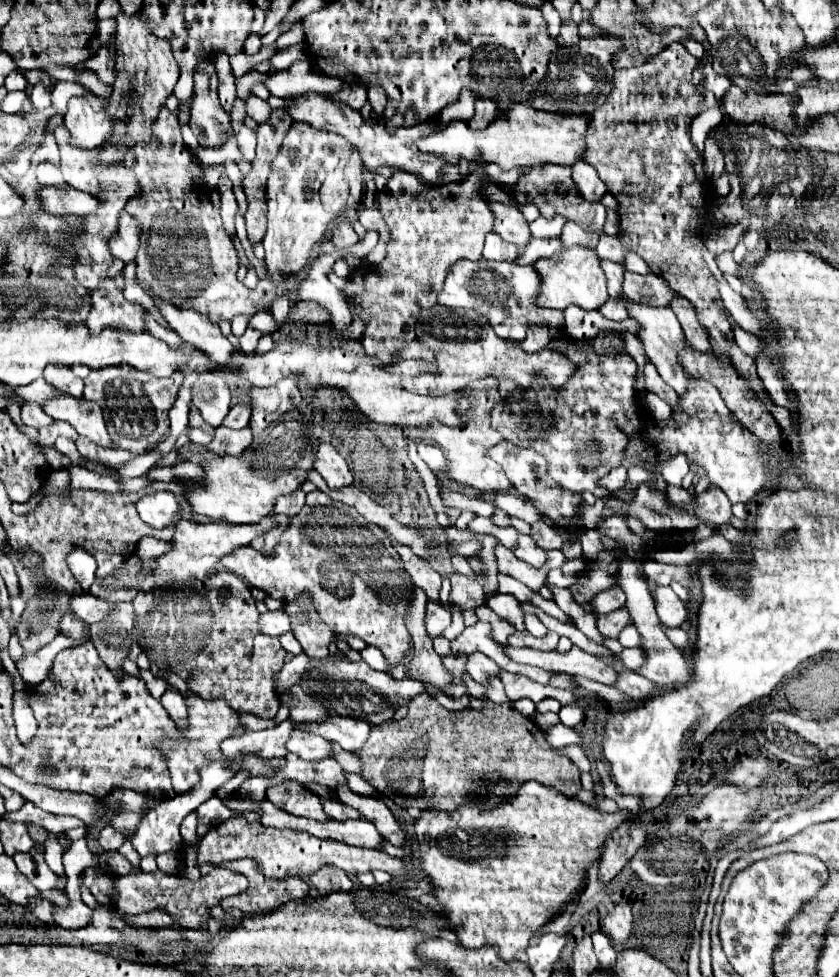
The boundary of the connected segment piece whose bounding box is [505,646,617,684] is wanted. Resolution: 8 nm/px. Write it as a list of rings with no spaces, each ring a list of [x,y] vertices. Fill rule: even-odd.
[[[505,646],[505,654],[519,662],[519,664],[531,664],[537,668],[543,668],[545,672],[555,674],[573,674],[573,676],[585,676],[603,684],[611,684],[617,678],[617,672],[609,666],[605,666],[601,660],[593,658],[593,654],[583,652],[581,648],[573,646],[569,652],[543,652],[535,648],[513,648]]]

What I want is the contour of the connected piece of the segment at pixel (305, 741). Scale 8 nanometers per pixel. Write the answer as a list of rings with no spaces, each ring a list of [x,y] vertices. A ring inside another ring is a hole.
[[[295,730],[287,742],[287,752],[295,752],[303,756],[303,760],[323,760],[331,758],[331,748],[329,740],[315,736],[311,732],[301,732]]]

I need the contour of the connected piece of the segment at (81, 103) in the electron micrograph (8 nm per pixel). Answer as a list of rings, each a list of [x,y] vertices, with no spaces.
[[[71,98],[65,114],[65,128],[71,134],[71,146],[75,148],[99,148],[107,142],[107,134],[111,134],[111,120],[105,112],[93,116],[89,112],[89,104],[85,98]]]

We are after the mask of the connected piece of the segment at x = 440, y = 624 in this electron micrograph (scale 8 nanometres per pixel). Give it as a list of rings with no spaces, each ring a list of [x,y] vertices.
[[[429,602],[427,604],[427,616],[425,616],[425,626],[427,632],[437,638],[441,636],[441,632],[451,624],[451,610],[445,608],[443,604],[437,602]]]

